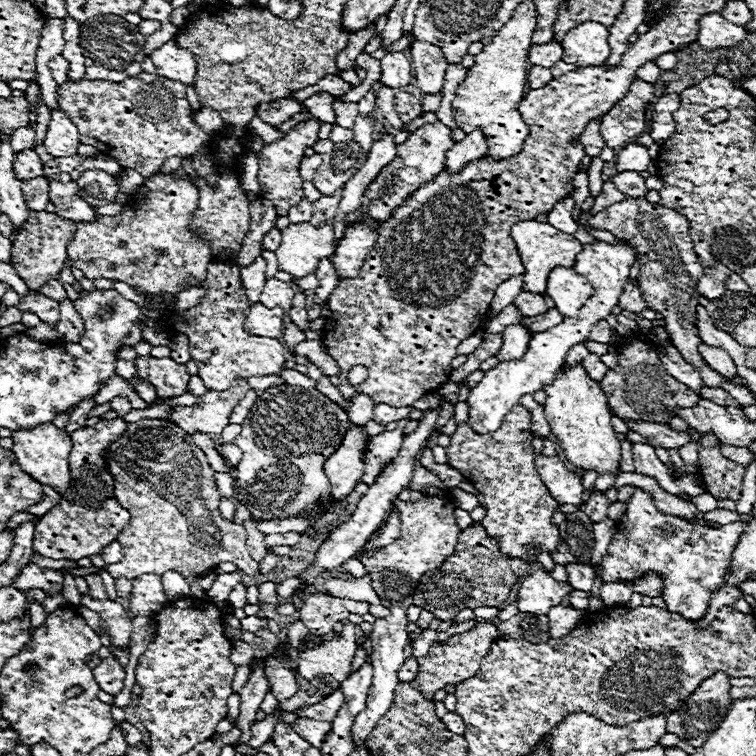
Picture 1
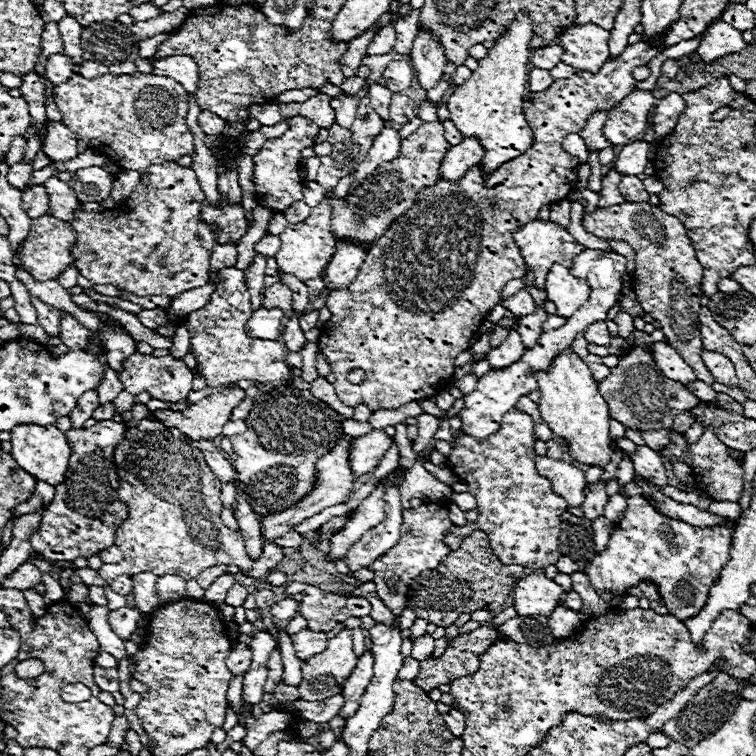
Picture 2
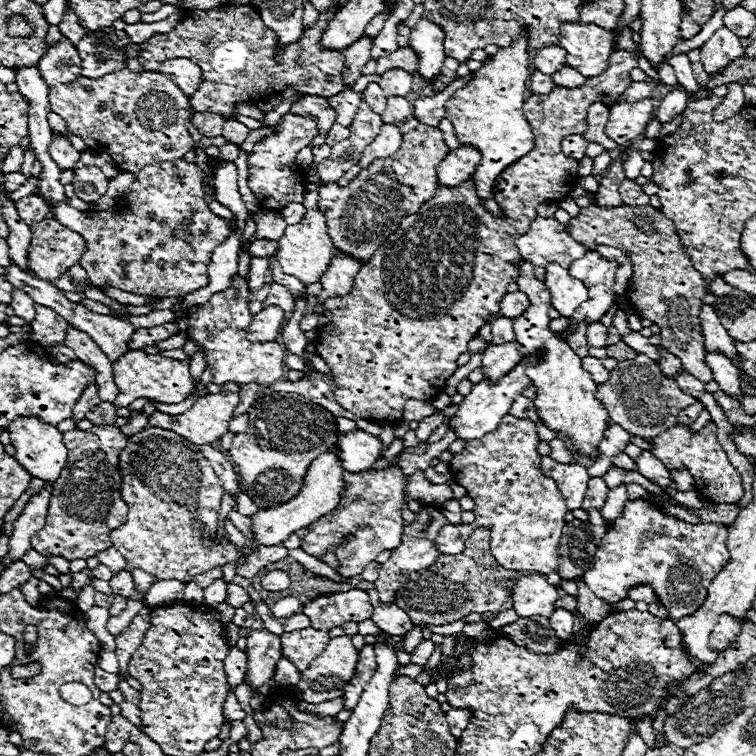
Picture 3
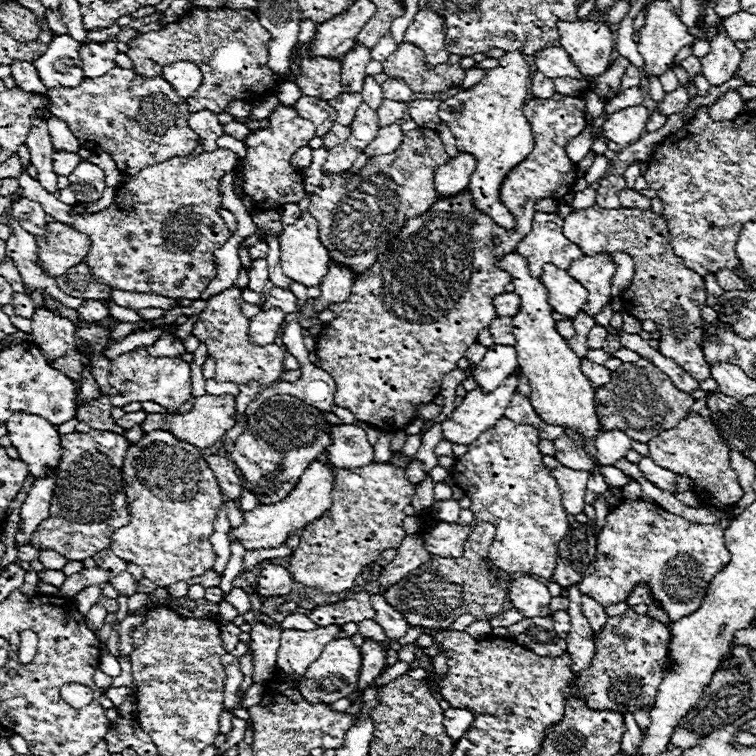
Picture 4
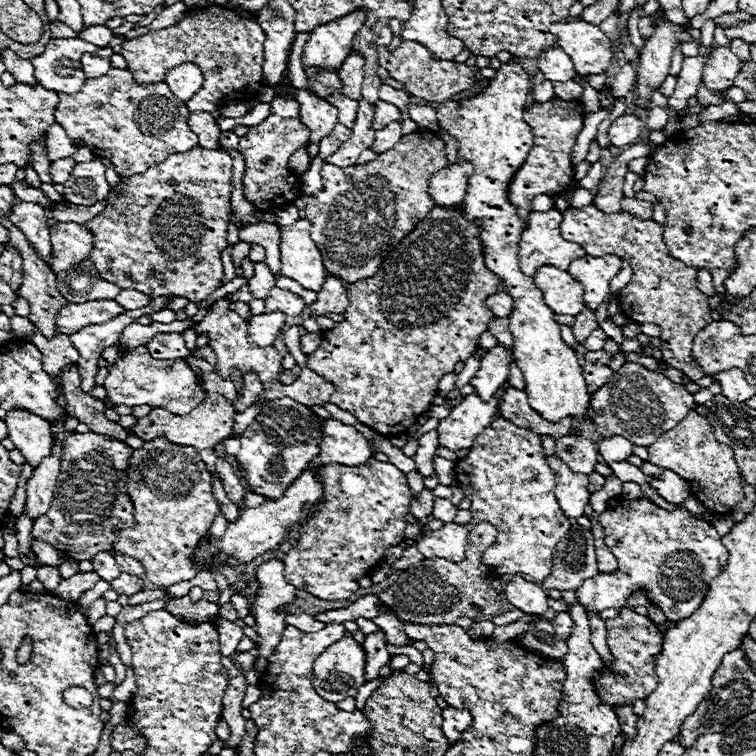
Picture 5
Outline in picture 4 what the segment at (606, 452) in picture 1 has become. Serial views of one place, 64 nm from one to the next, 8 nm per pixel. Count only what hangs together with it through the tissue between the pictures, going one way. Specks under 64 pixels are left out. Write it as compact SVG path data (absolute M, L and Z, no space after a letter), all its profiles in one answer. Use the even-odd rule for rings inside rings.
M508 254L496 266L510 270L514 292L522 298L520 312L512 318L512 334L516 338L516 354L518 354L518 366L522 366L524 378L528 380L532 394L530 402L538 416L546 424L554 426L566 426L568 430L576 430L582 434L584 440L596 440L602 432L600 428L600 416L596 414L594 406L594 388L590 380L580 370L580 358L572 352L568 342L556 332L556 322L552 320L552 306L548 300L546 286L530 276L528 262L520 254Z

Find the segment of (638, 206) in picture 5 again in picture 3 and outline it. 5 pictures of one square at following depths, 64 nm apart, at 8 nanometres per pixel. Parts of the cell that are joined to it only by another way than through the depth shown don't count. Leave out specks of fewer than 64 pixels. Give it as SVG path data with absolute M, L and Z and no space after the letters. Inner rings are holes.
M624 180L622 186L620 186L620 196L622 196L622 202L628 204L628 206L644 206L648 204L648 194L642 192L642 186L636 184L636 180Z

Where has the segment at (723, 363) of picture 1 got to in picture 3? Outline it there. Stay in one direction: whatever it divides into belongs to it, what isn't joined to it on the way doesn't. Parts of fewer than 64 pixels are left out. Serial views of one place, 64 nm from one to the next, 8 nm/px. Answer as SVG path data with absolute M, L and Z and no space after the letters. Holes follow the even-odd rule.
M706 352L706 366L710 366L714 380L720 384L720 388L734 396L734 394L742 394L740 390L740 374L738 368L722 354L714 354L714 352Z

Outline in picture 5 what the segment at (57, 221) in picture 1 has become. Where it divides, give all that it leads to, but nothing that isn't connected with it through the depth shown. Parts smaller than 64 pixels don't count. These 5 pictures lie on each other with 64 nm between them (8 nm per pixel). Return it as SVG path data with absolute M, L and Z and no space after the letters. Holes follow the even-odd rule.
M58 222L50 226L50 236L54 250L50 268L54 274L86 260L94 242L94 236L76 222Z

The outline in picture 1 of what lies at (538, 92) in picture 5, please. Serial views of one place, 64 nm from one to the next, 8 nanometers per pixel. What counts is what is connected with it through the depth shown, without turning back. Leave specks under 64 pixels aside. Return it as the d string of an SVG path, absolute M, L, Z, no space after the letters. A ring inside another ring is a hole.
M532 66L530 72L528 72L528 86L530 86L532 90L534 90L534 88L542 88L542 86L546 86L550 80L552 80L550 68Z

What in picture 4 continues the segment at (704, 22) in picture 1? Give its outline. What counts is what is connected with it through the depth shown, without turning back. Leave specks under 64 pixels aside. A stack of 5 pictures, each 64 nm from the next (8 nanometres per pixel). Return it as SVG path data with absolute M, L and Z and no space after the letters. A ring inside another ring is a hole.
M722 32L716 34L710 42L710 52L700 58L702 62L702 74L708 78L712 86L720 86L732 78L732 74L738 70L738 64L742 62L742 52L736 48L734 40Z

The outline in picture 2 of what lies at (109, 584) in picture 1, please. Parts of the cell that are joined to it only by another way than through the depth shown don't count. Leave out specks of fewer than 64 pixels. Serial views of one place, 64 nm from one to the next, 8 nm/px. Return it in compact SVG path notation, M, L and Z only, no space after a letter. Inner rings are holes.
M107 583L104 588L105 595L108 600L108 608L109 610L116 610L118 608L124 607L127 604L127 598L122 595L116 594Z

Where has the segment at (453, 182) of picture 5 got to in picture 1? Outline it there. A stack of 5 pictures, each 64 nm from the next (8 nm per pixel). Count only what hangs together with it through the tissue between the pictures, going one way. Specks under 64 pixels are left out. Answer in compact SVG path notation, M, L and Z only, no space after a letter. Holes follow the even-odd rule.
M474 130L464 140L456 142L448 150L448 154L446 154L446 170L448 172L460 172L464 164L482 158L486 152L488 152L486 136L482 134L482 130Z

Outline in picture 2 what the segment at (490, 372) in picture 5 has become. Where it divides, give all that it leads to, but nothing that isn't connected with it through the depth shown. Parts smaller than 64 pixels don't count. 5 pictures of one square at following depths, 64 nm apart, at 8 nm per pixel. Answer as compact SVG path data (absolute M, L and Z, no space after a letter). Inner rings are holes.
M512 328L510 330L510 338L506 338L506 342L502 342L502 346L490 350L488 354L488 362L492 368L504 368L504 366L510 366L514 362L518 362L524 354L524 342L520 338L520 334Z

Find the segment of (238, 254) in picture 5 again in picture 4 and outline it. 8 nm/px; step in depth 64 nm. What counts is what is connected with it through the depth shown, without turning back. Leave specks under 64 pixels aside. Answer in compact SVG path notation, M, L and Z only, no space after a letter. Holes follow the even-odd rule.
M276 210L254 212L252 220L254 220L254 224L258 226L258 230L256 230L256 234L254 234L254 236L250 236L250 238L243 241L243 245L247 248L260 242L260 240L262 240L262 238L266 238L266 236L280 236L280 234L282 234L284 224L282 224L280 214L278 214Z

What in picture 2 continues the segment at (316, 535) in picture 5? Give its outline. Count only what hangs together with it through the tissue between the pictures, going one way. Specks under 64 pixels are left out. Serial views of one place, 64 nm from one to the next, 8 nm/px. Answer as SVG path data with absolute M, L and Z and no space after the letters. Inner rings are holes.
M398 488L386 490L386 518L368 530L358 544L350 548L346 554L346 562L352 570L366 568L370 562L374 562L382 552L396 546L400 540L400 526L402 526L402 506L400 506L400 494Z

